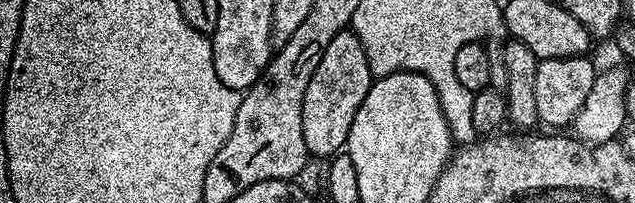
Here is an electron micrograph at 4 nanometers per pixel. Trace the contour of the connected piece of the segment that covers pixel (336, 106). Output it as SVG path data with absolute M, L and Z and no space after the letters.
M353 29L341 30L324 48L312 80L308 80L308 92L304 92L304 144L307 155L329 160L345 147L352 120L364 96L368 96L372 75L368 68L368 56L364 44L354 35Z

